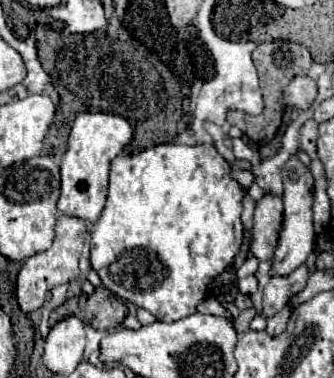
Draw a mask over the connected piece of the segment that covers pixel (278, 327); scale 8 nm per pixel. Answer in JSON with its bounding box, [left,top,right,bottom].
[266,307,292,337]

